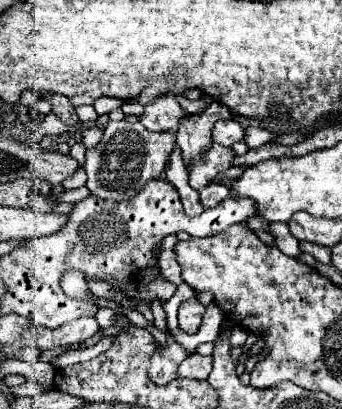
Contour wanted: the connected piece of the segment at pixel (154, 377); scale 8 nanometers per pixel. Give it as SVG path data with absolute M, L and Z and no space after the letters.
M168 334L166 344L158 346L156 352L152 354L150 368L148 368L148 378L154 384L168 384L178 378L178 366L180 362L188 356L188 352L176 342L172 334Z

